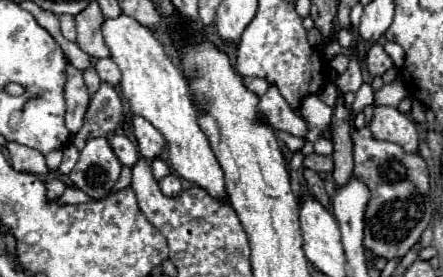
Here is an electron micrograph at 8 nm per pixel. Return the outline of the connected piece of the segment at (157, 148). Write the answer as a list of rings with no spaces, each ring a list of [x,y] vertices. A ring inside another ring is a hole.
[[[133,115],[133,131],[135,131],[137,145],[139,145],[139,153],[145,159],[153,159],[163,151],[165,137],[147,119]]]

